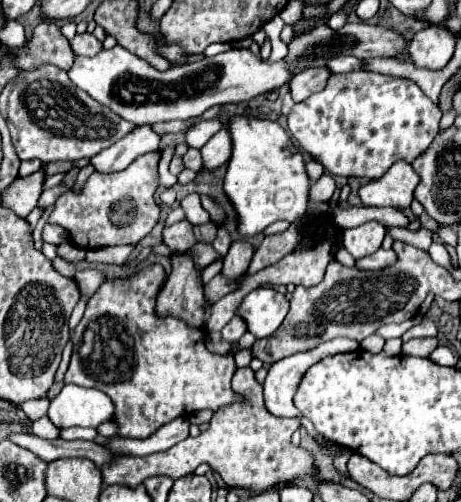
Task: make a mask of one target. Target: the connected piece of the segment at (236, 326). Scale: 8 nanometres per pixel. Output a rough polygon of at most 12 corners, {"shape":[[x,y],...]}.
{"shape":[[239,317],[223,327],[221,335],[225,341],[237,343],[247,325]]}

